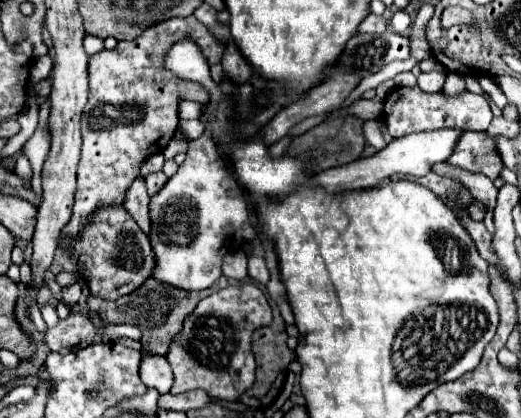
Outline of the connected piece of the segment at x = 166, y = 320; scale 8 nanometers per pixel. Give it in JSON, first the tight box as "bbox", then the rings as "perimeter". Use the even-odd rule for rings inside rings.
{"bbox":[88,277,212,355],"perimeter":[[[150,277],[142,287],[138,287],[134,293],[120,297],[116,301],[104,301],[98,297],[90,297],[88,305],[90,309],[96,309],[98,315],[108,321],[110,325],[118,325],[118,323],[130,323],[140,327],[142,331],[142,345],[150,351],[154,351],[156,355],[166,355],[168,353],[168,345],[172,343],[174,335],[178,335],[178,331],[182,331],[184,319],[188,315],[192,315],[192,311],[196,309],[196,305],[200,303],[200,299],[204,295],[210,295],[212,289],[204,289],[204,291],[186,291],[186,289],[178,289],[170,283],[162,283],[154,277]]]}

